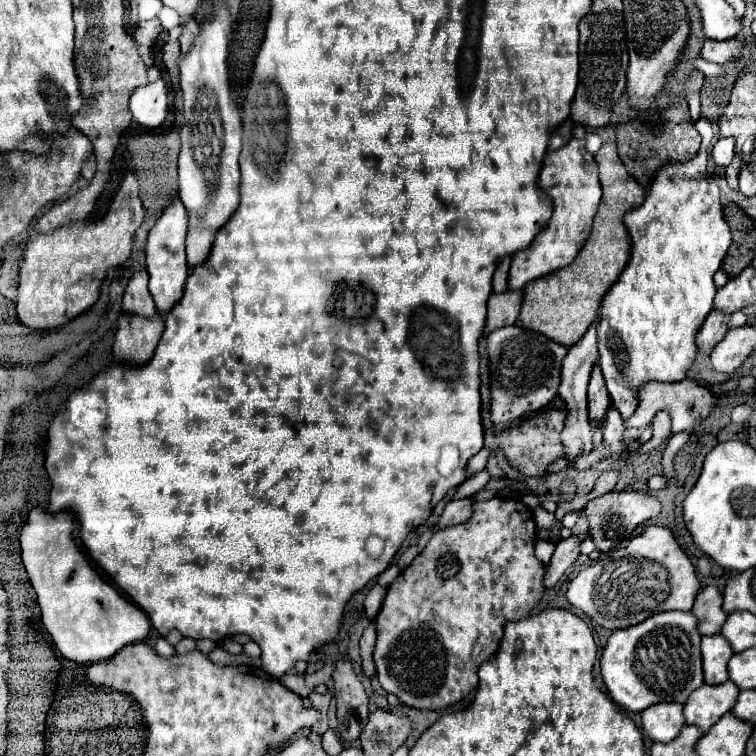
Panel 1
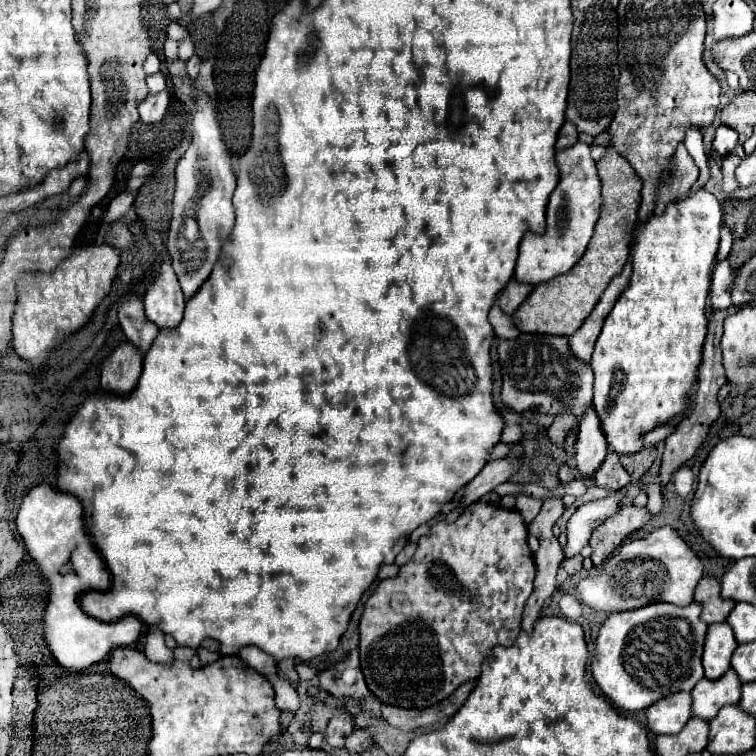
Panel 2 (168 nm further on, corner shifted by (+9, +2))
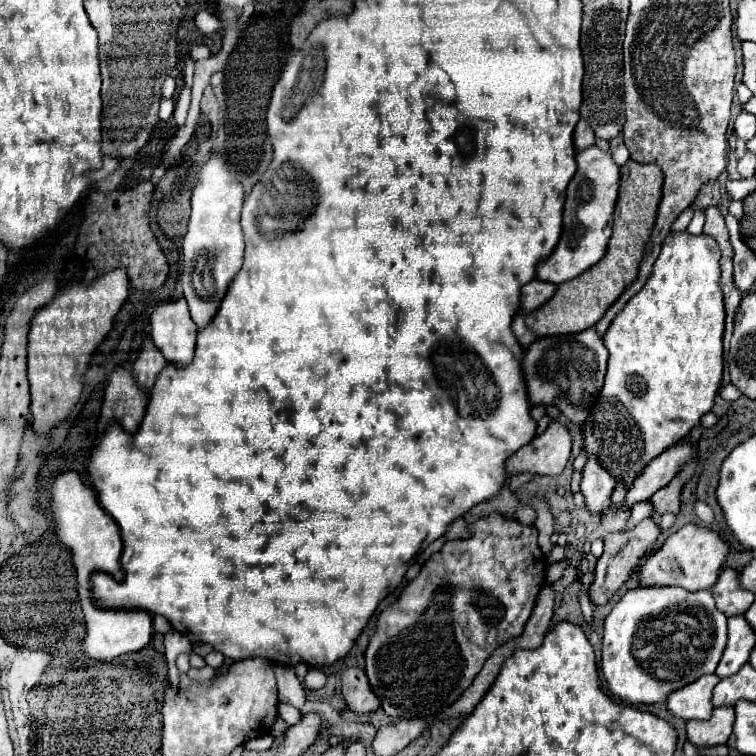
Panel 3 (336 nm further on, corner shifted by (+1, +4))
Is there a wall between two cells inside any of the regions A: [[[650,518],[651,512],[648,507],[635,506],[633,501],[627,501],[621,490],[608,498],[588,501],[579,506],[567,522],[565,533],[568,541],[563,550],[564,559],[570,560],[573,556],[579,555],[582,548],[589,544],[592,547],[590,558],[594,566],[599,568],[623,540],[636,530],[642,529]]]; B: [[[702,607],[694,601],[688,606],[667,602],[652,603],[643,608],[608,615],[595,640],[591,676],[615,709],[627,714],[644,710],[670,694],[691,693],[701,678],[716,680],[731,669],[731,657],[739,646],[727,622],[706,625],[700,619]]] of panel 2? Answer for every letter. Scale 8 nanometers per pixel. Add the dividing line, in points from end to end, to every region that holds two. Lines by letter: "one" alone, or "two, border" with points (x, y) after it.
A: two, border (625, 500), (591, 532), (589, 543)
B: two, border (708, 625), (700, 656), (705, 676)

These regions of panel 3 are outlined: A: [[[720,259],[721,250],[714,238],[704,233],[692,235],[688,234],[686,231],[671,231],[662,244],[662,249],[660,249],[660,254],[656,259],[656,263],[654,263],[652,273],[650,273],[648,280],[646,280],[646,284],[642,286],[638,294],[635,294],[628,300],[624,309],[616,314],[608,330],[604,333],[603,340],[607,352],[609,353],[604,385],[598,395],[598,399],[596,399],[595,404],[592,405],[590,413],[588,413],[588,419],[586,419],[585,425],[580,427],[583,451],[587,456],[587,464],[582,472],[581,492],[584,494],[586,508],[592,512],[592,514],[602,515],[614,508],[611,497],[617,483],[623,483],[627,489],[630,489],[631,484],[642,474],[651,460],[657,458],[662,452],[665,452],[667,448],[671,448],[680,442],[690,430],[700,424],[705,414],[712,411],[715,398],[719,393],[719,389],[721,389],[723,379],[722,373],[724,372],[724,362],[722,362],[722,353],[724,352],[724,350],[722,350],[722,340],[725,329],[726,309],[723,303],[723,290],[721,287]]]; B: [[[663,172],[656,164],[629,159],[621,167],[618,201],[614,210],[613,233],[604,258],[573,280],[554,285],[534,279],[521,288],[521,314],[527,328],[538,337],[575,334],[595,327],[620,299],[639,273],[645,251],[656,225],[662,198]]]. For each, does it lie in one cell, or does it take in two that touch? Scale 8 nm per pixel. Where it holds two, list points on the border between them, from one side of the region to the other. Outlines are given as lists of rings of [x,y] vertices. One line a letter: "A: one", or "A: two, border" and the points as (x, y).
A: two, border (587, 459), (592, 455), (617, 482)
B: two, border (558, 285), (549, 299), (537, 308), (522, 314)

